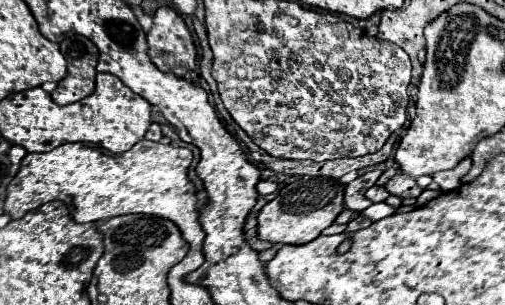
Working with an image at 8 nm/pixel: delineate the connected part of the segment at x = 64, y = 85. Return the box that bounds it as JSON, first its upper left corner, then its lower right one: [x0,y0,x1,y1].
[51,35,99,105]

